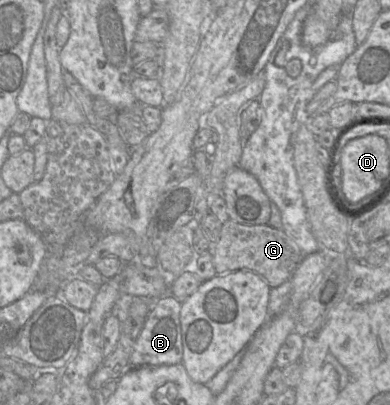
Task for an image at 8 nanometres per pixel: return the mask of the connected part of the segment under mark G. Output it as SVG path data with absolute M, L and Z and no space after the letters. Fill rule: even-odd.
M231 219L222 225L217 243L212 243L213 264L217 274L248 269L261 276L270 288L288 281L302 260L296 242L283 230L265 225L244 225Z

